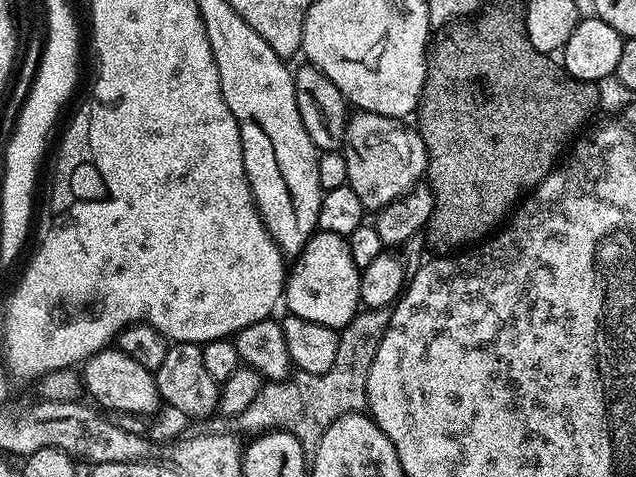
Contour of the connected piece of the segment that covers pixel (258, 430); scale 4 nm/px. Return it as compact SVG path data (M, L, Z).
M389 308L358 311L357 317L347 327L340 329L339 350L335 353L335 362L332 364L331 370L327 370L318 376L303 372L288 380L262 383L259 394L255 394L255 402L251 402L251 406L247 406L247 410L243 410L243 414L232 417L231 424L238 428L236 431L238 433L253 432L249 434L264 434L274 430L286 432L301 443L306 454L314 452L319 446L319 438L323 438L327 426L331 426L331 422L335 422L335 418L343 418L352 412L366 411L369 403L367 374L371 374L371 362L375 362L379 342L383 342L383 334L389 325L389 314Z

